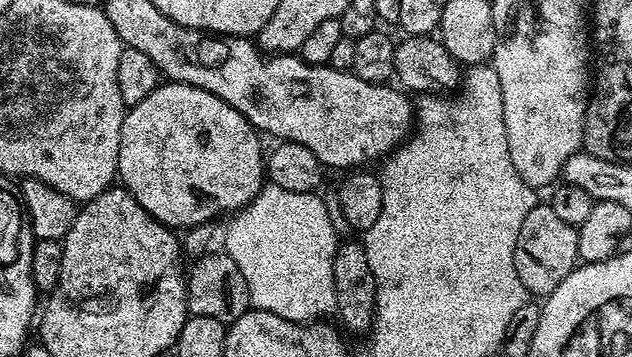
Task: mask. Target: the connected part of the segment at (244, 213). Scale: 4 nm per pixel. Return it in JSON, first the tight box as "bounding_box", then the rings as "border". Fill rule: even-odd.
{"bounding_box":[223,183,338,323],"border":[[[271,183],[265,184],[260,190],[259,195],[245,205],[231,218],[232,221],[228,225],[228,230],[224,233],[223,252],[230,255],[230,259],[234,259],[234,263],[238,263],[238,271],[242,271],[242,279],[246,279],[246,287],[248,288],[248,300],[251,308],[261,309],[262,311],[270,311],[274,315],[282,315],[282,319],[290,319],[301,323],[312,323],[315,317],[320,317],[323,313],[332,313],[336,308],[336,288],[334,287],[334,259],[336,258],[336,247],[338,238],[336,238],[336,229],[332,226],[332,217],[328,213],[324,213],[324,201],[320,195],[316,193],[295,193],[294,191],[282,191],[282,187]]]}

